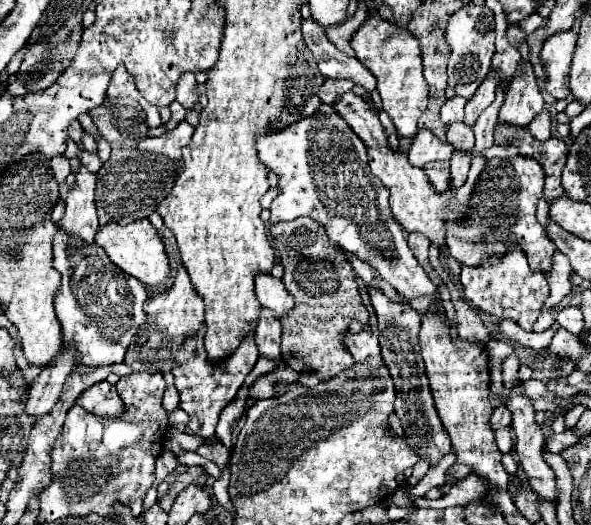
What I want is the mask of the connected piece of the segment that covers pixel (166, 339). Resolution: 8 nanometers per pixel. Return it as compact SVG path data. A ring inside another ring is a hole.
M178 260L178 272L174 284L168 290L150 296L144 302L144 312L146 312L146 322L144 326L140 326L136 338L132 338L132 346L128 346L124 362L132 366L136 372L158 370L158 368L160 372L170 372L174 356L180 344L184 342L186 332L196 332L204 320L204 302L196 294L188 278L188 272L184 270L184 264L180 260Z

